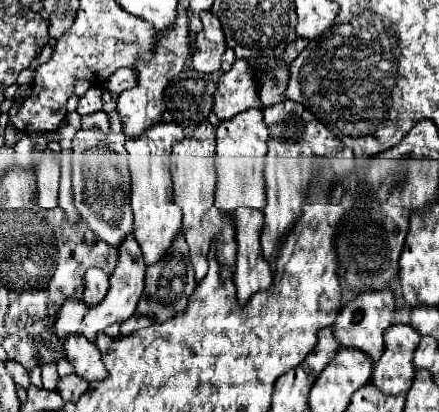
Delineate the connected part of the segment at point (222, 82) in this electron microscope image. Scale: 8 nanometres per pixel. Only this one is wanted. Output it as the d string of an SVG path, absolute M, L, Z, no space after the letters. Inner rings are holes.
M235 60L233 68L221 74L217 82L217 92L213 94L213 112L219 120L229 120L237 112L259 108L257 84L253 82L253 70L249 70L247 60Z

